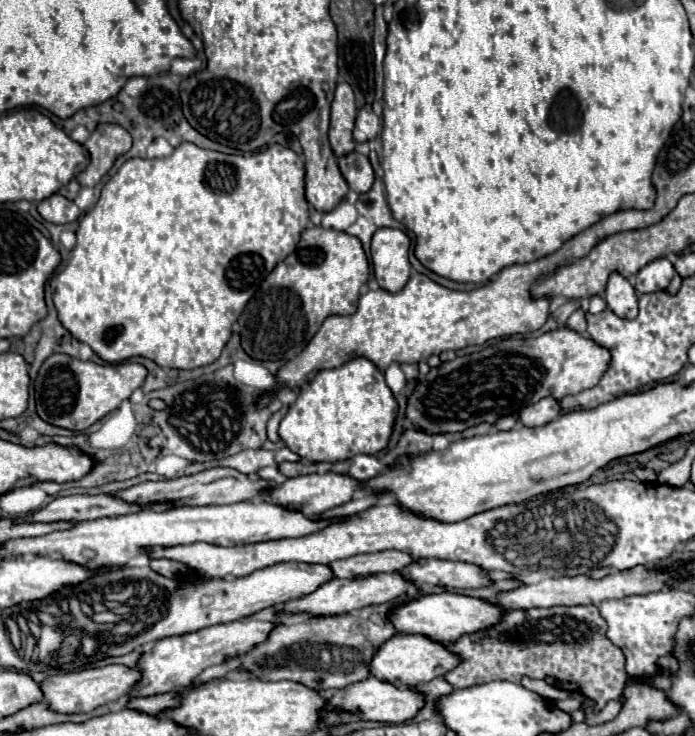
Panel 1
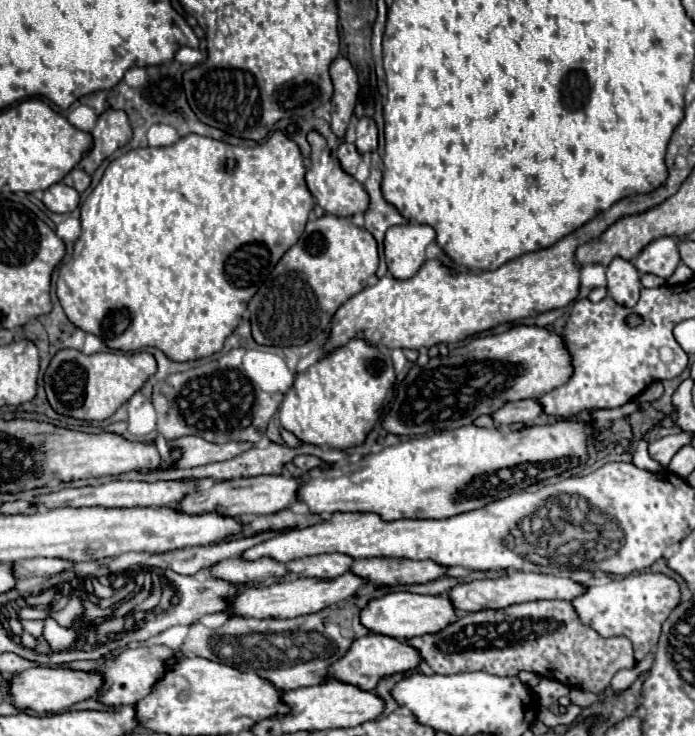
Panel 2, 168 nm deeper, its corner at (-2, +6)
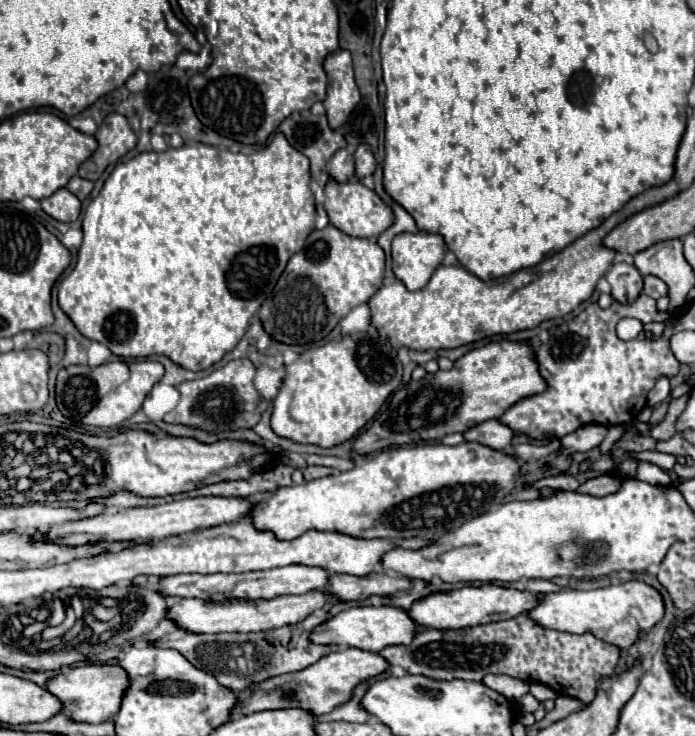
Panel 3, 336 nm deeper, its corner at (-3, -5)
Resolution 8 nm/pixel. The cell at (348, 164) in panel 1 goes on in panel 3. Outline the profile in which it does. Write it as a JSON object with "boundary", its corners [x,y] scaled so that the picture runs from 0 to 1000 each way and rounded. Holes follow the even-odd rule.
{"boundary":[[[488,202],[476,213],[471,230],[473,230],[473,238],[482,246],[496,249],[496,246],[508,246],[511,243],[511,219],[508,219],[508,211],[499,202]]]}

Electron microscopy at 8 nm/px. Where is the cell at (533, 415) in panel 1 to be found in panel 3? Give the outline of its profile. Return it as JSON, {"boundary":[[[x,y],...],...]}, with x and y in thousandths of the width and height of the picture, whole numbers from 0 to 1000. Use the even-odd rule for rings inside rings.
{"boundary":[[[704,569],[704,572],[675,583],[666,591],[672,599],[686,599],[686,602],[695,602],[695,605],[724,613],[724,610],[735,610],[735,599],[738,599],[741,586],[715,569]]]}

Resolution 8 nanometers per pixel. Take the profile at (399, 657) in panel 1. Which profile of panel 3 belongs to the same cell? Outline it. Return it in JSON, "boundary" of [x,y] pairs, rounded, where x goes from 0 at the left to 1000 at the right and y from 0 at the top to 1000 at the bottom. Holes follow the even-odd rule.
{"boundary":[[[499,879],[499,882],[482,885],[471,893],[465,893],[459,901],[442,906],[442,912],[404,917],[401,923],[384,923],[373,931],[361,933],[358,947],[353,947],[344,955],[344,961],[338,961],[335,969],[358,971],[358,969],[381,966],[381,963],[413,963],[413,961],[445,963],[450,971],[476,969],[482,961],[491,961],[505,950],[508,936],[517,928],[522,928],[534,920],[542,920],[542,917],[554,914],[557,909],[560,909],[560,898],[551,895],[545,887]]]}

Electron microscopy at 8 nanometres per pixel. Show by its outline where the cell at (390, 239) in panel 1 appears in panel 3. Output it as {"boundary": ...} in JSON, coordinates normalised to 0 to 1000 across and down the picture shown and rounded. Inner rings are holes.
{"boundary":[[[577,317],[563,333],[563,360],[568,376],[588,393],[609,393],[635,360],[640,330],[635,319],[620,317]]]}

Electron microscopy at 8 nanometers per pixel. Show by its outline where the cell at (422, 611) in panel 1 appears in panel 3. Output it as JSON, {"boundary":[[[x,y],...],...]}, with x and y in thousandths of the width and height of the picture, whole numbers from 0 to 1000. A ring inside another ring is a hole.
{"boundary":[[[531,822],[531,825],[508,825],[476,838],[447,860],[447,871],[468,876],[482,874],[488,879],[514,879],[545,887],[560,876],[588,876],[597,863],[600,863],[600,849],[583,827],[574,827],[568,822],[554,822],[554,825]]]}

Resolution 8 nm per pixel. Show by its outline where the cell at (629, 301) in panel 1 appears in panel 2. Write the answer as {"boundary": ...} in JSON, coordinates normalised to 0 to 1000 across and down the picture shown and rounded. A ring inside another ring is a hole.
{"boundary":[[[886,348],[872,367],[872,378],[875,378],[875,397],[878,402],[904,418],[912,418],[912,413],[918,410],[921,402],[921,370],[912,364],[909,356]]]}

